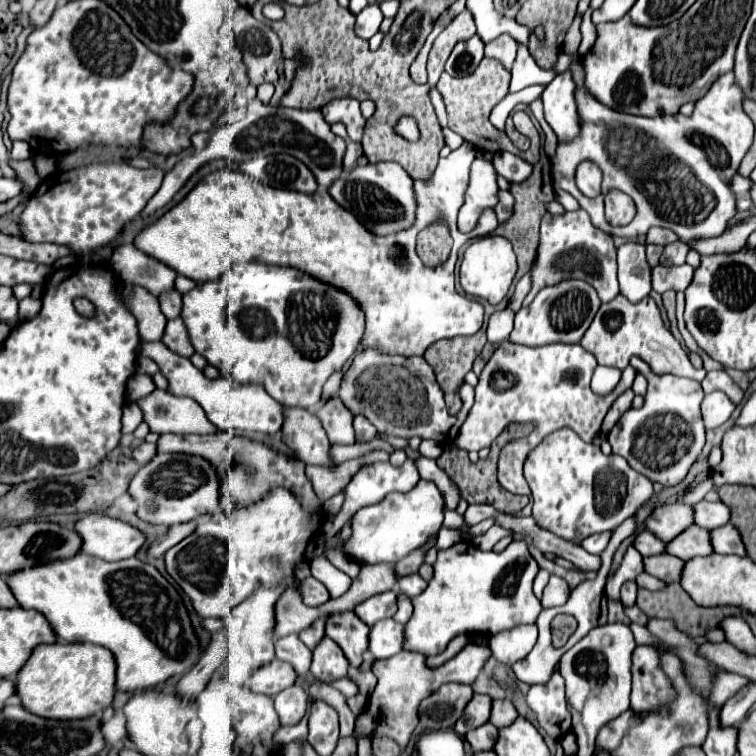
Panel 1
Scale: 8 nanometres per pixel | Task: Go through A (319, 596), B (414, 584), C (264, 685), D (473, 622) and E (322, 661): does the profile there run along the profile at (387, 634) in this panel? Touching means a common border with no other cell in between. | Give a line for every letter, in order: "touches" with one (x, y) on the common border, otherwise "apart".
A: apart
B: apart
C: apart
D: touches (404, 636)
E: apart

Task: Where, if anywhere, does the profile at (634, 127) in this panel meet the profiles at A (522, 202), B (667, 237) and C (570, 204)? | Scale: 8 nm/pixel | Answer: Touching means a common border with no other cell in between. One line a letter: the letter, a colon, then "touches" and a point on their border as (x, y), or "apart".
A: touches (551, 174)
B: touches (665, 228)
C: touches (570, 195)

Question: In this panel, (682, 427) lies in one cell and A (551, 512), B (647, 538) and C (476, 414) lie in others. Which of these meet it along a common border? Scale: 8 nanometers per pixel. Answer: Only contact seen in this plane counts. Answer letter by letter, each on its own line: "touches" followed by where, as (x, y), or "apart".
A: touches (634, 469)
B: apart
C: touches (634, 368)

